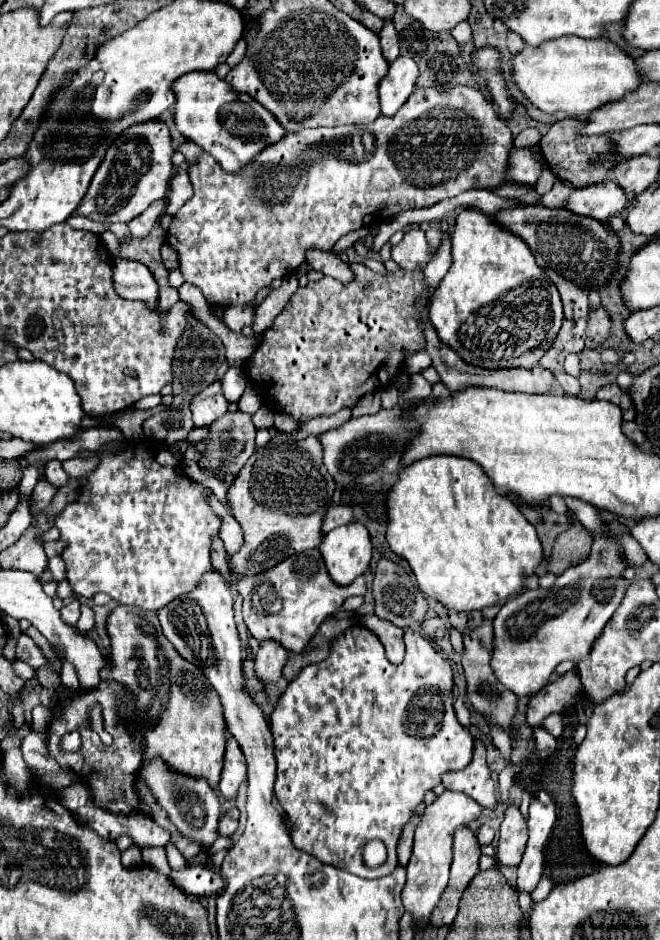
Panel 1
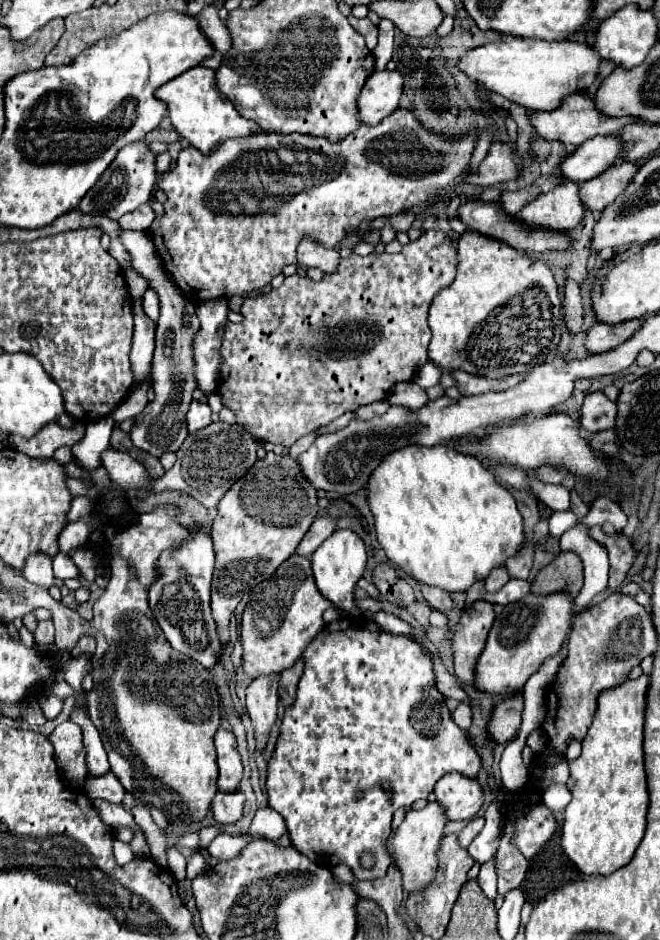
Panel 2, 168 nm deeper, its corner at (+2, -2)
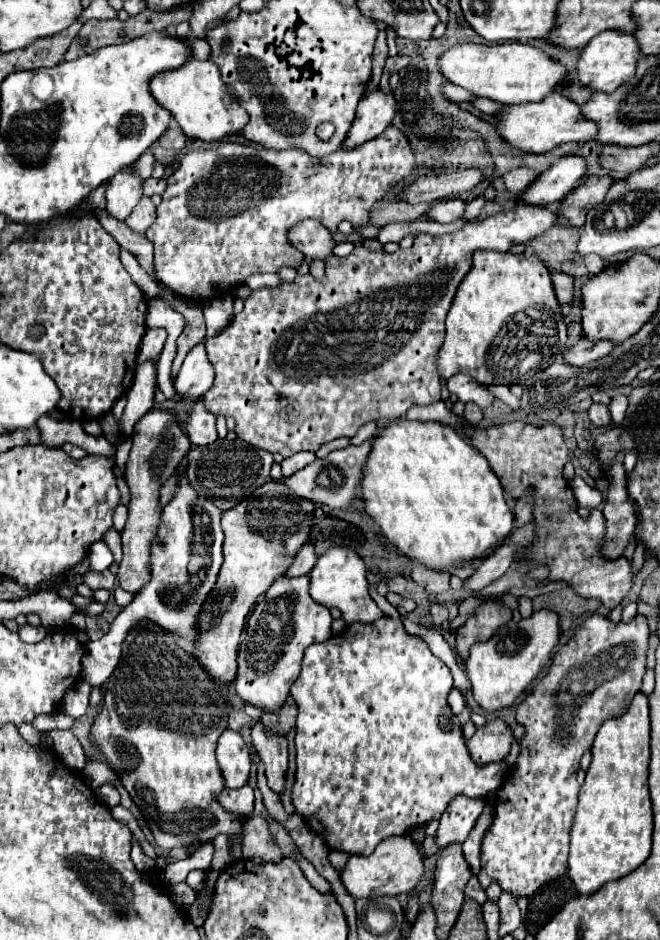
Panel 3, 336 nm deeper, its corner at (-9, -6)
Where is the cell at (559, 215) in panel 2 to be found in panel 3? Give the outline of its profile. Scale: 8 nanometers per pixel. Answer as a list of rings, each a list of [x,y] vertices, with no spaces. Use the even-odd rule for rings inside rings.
[[[552,203],[552,205],[518,205],[516,209],[510,209],[510,211],[500,211],[492,217],[486,217],[486,219],[476,219],[472,223],[466,223],[460,231],[454,231],[454,233],[448,233],[448,235],[440,235],[440,237],[430,237],[430,235],[416,235],[414,237],[414,245],[410,249],[398,249],[396,253],[386,253],[386,251],[368,251],[364,247],[356,247],[348,257],[330,257],[326,259],[326,275],[322,279],[314,279],[312,275],[298,275],[296,281],[292,283],[282,283],[278,289],[258,289],[258,291],[252,291],[252,295],[244,301],[244,311],[240,315],[236,315],[220,335],[216,335],[214,339],[210,339],[206,343],[206,351],[208,351],[208,359],[212,361],[214,369],[216,369],[216,381],[214,381],[214,387],[204,395],[204,403],[206,403],[206,409],[212,411],[214,415],[226,415],[226,417],[234,417],[236,419],[236,435],[238,439],[258,447],[258,449],[266,449],[270,453],[280,453],[284,457],[290,457],[298,451],[318,451],[318,447],[322,443],[328,443],[336,437],[354,437],[358,427],[372,421],[372,419],[378,419],[382,423],[390,423],[390,421],[398,421],[398,419],[404,419],[404,413],[410,405],[418,403],[418,405],[426,405],[426,403],[434,403],[434,401],[440,401],[440,391],[442,391],[442,381],[438,377],[438,371],[436,371],[436,353],[444,341],[444,319],[446,319],[446,313],[450,309],[450,303],[454,299],[454,293],[456,293],[456,287],[460,285],[460,281],[464,279],[464,275],[468,273],[468,269],[472,266],[472,256],[475,251],[508,251],[512,245],[516,243],[526,243],[534,237],[540,237],[544,235],[550,227],[558,225],[560,221],[560,203]],[[300,335],[342,335],[342,347],[340,345],[334,345],[334,347],[326,347],[326,351],[334,351],[336,359],[334,365],[328,369],[326,367],[326,373],[322,371],[316,371],[316,365],[314,365],[314,353],[310,357],[310,361],[306,363],[308,355],[306,353],[300,353],[300,351],[294,351],[294,339],[300,339]]]

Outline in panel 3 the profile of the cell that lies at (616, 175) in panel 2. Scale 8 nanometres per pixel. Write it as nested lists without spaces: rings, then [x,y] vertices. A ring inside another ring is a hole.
[[[604,175],[604,177],[588,177],[584,179],[566,199],[562,201],[562,217],[574,225],[582,227],[586,223],[586,215],[600,207],[608,189],[612,187],[614,179]]]

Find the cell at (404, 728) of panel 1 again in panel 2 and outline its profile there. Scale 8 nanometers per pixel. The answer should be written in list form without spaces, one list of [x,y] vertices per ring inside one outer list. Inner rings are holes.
[[[345,617],[345,619],[337,619],[337,621],[331,621],[323,627],[323,631],[303,649],[301,653],[301,659],[305,661],[305,669],[303,669],[303,675],[299,679],[299,685],[297,685],[297,699],[295,699],[295,705],[285,709],[285,717],[281,721],[281,735],[277,739],[277,747],[275,747],[275,753],[269,761],[269,775],[267,775],[267,793],[269,793],[269,807],[273,807],[287,823],[287,831],[289,831],[289,837],[291,837],[291,843],[297,851],[301,851],[303,855],[307,855],[313,863],[319,863],[321,867],[327,867],[327,869],[333,869],[335,865],[339,863],[345,863],[353,869],[353,875],[359,879],[359,881],[365,881],[365,879],[377,879],[377,877],[383,877],[387,867],[391,865],[389,861],[389,855],[387,855],[387,849],[385,849],[385,841],[387,841],[387,835],[391,833],[391,821],[393,821],[393,811],[399,809],[399,807],[411,807],[417,799],[427,799],[429,793],[433,791],[435,783],[447,775],[447,773],[461,773],[463,777],[469,777],[469,779],[475,779],[479,775],[479,769],[481,769],[481,759],[477,755],[477,751],[467,743],[465,739],[465,731],[461,731],[455,721],[451,719],[451,713],[445,705],[445,697],[437,691],[435,687],[435,675],[433,675],[433,667],[431,667],[431,659],[423,653],[423,649],[411,641],[409,637],[403,637],[403,635],[393,635],[393,633],[387,633],[383,631],[373,619],[365,619],[365,617]],[[379,781],[391,781],[393,785],[393,803],[389,801],[387,793],[381,791],[377,787]],[[361,793],[363,797],[359,801],[355,801],[355,795]],[[363,853],[371,853],[375,857],[375,863],[371,869],[363,869],[361,867],[361,855]]]

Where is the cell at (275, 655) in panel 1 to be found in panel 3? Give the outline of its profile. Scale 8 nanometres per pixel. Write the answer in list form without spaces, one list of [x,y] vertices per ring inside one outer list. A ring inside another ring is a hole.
[[[258,719],[256,725],[252,727],[252,743],[266,767],[268,787],[280,793],[288,769],[286,735],[266,735],[266,727],[262,727],[262,719]]]

